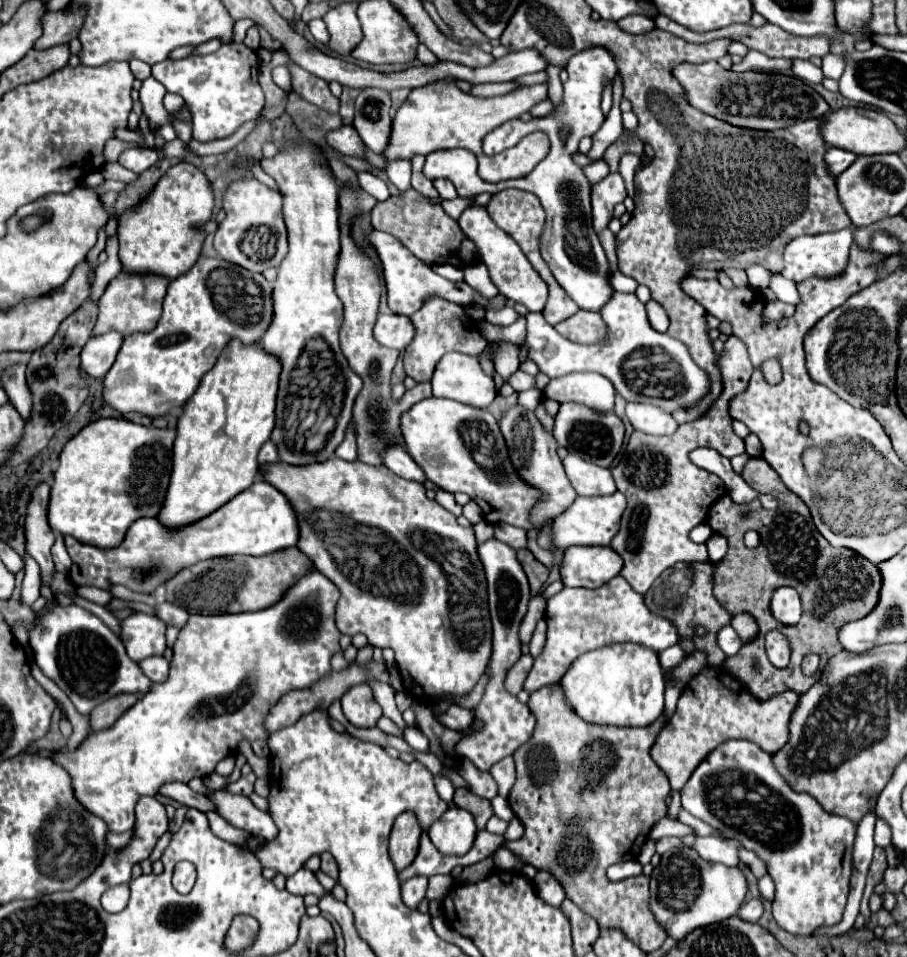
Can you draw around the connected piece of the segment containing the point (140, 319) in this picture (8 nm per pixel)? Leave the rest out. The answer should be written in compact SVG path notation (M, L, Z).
M118 273L106 287L104 295L98 301L98 319L92 335L104 335L108 331L118 331L124 339L134 333L148 333L156 327L162 313L162 299L166 295L168 279L160 279L158 275L128 275Z

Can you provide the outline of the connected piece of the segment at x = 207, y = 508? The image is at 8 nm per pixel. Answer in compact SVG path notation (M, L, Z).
M232 339L228 347L220 353L216 365L204 375L196 393L186 401L184 413L178 419L178 435L174 441L174 471L170 477L170 487L164 503L164 511L160 511L158 519L168 527L180 527L186 523L194 523L216 507L224 505L228 499L244 491L254 483L258 475L258 451L270 439L276 417L276 395L280 381L282 363L276 355L270 355L260 343L242 343L240 339Z

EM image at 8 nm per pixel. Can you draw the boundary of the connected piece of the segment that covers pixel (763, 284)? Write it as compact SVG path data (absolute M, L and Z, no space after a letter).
M754 265L754 267L750 267L748 271L746 271L746 275L748 275L748 281L750 281L750 285L754 287L754 289L766 289L768 285L770 285L770 271L766 271L764 267L760 267L760 265Z

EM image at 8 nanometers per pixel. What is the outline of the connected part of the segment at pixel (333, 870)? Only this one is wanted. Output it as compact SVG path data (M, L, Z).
M322 853L320 859L322 859L320 869L322 869L326 875L330 875L332 879L338 879L338 863L336 863L336 859L334 859L330 853Z

